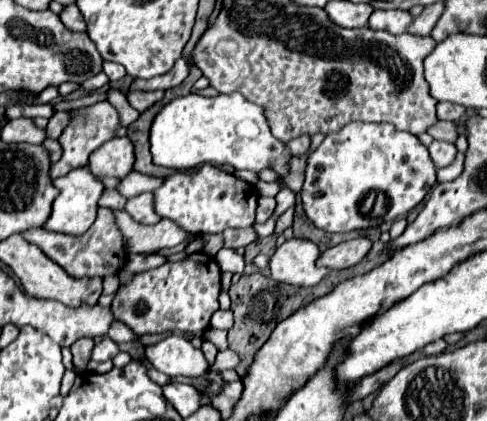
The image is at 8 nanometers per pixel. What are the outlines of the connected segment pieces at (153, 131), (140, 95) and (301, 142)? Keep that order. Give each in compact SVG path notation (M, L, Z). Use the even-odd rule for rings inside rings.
M188 94L166 104L152 120L150 128L150 154L156 166L174 168L174 170L192 170L200 164L230 164L236 170L254 170L260 172L266 166L272 166L280 176L288 172L290 154L286 154L284 144L272 136L268 122L260 106L244 100L242 94L220 94L216 98L206 98L200 94Z
M134 90L134 92L126 92L126 100L132 108L136 108L138 112L144 112L146 108L150 108L154 102L158 102L164 97L164 91L157 90L156 92L140 92L140 90Z
M300 136L300 138L292 138L290 142L288 142L288 148L292 150L292 154L294 156L300 156L300 154L304 154L304 152L308 152L308 146L310 146L310 136Z

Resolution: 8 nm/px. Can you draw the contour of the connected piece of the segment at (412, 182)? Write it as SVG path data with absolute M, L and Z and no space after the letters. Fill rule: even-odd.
M352 122L344 126L340 132L328 134L324 142L308 154L306 170L304 170L304 184L300 190L302 208L306 218L320 230L336 234L336 232L350 232L362 230L370 226L378 226L384 220L394 220L398 216L408 214L416 204L424 200L424 196L436 184L436 168L428 154L428 148L420 144L414 134L400 132L392 124L364 124ZM384 194L388 200L388 208L382 214L374 208L378 196Z

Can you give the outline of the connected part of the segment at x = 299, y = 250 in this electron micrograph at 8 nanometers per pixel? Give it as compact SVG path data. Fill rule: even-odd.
M292 238L276 248L268 268L276 282L292 286L314 286L330 272L316 266L316 256L320 256L320 250L314 242Z

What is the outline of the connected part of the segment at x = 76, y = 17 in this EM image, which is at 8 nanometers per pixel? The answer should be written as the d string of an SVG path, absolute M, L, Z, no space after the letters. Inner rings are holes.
M76 4L64 6L64 10L60 12L60 20L64 22L66 28L70 28L74 32L86 32L84 30L84 18L80 18L80 12L78 12Z

